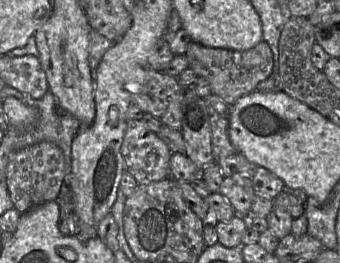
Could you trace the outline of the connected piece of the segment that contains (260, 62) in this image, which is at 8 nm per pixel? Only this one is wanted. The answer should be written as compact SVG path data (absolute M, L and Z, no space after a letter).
M263 40L245 51L212 48L191 41L185 52L189 68L199 77L205 78L211 93L232 106L240 97L256 90L258 84L273 72L273 55L269 45Z

